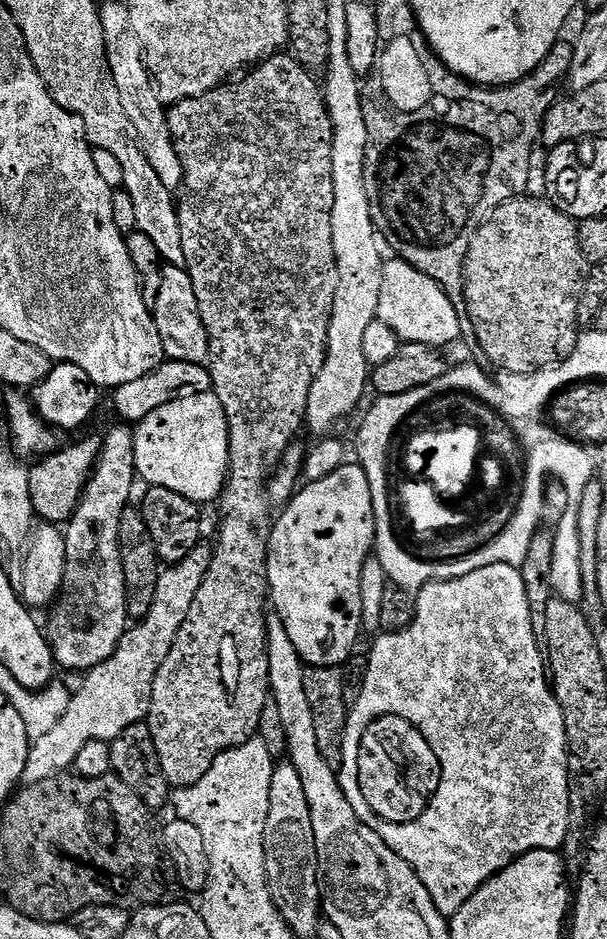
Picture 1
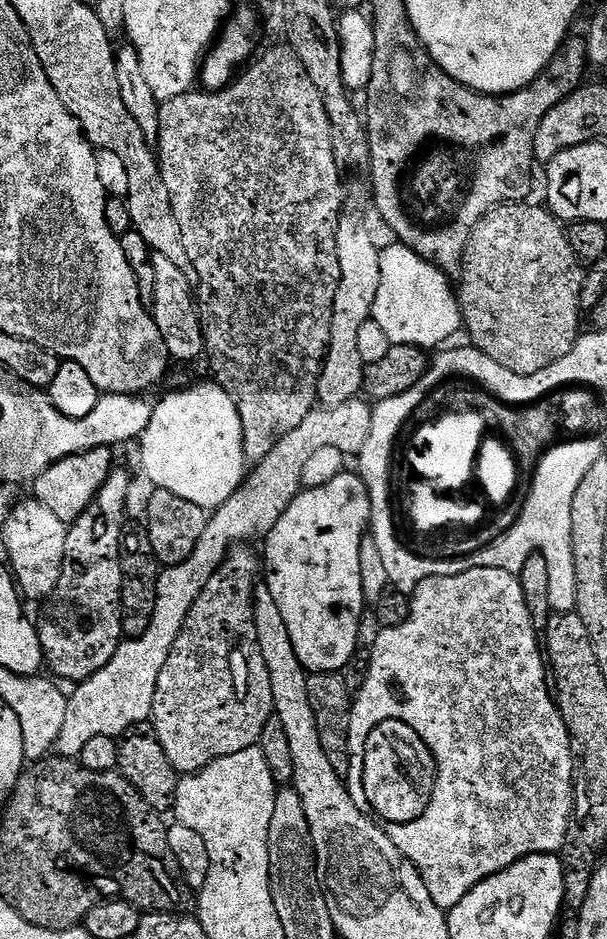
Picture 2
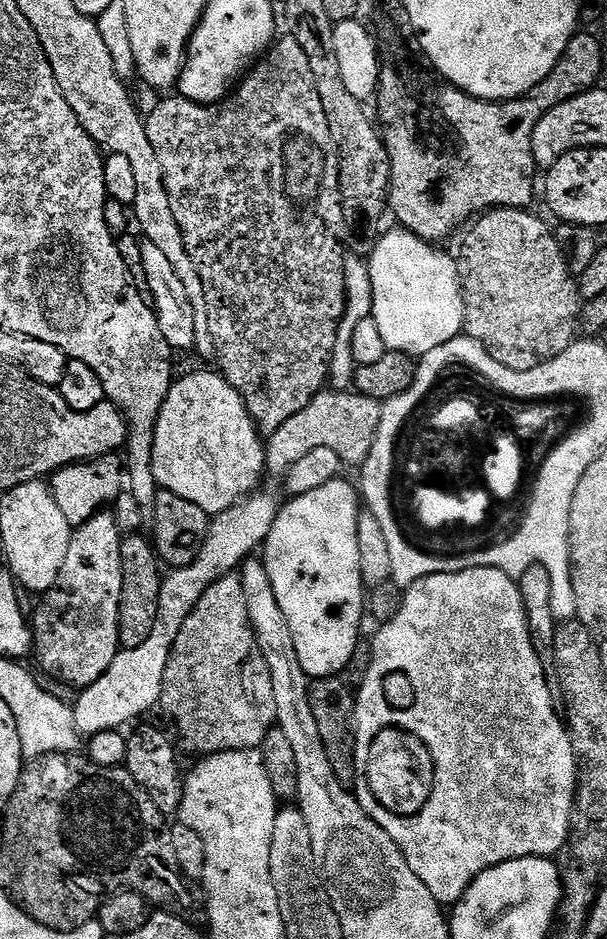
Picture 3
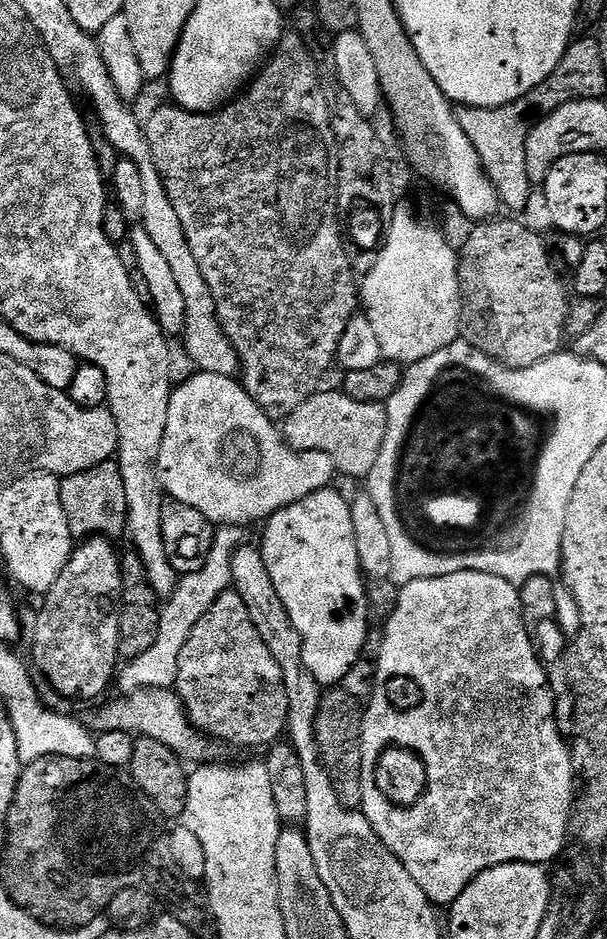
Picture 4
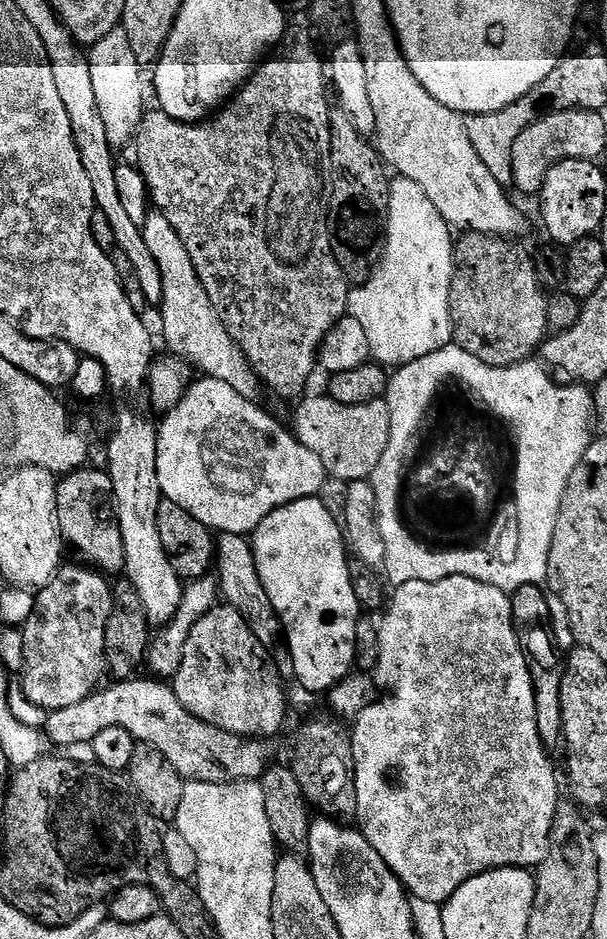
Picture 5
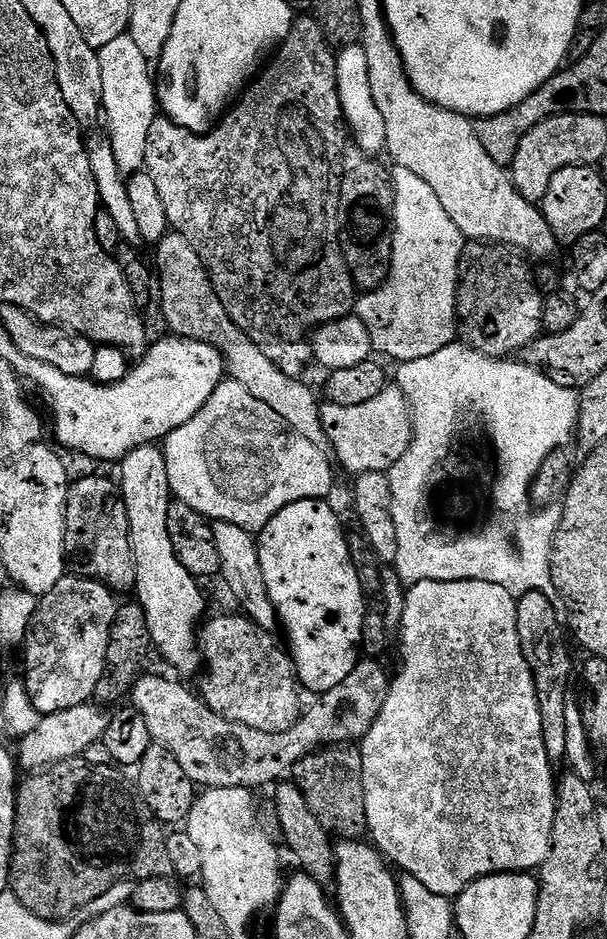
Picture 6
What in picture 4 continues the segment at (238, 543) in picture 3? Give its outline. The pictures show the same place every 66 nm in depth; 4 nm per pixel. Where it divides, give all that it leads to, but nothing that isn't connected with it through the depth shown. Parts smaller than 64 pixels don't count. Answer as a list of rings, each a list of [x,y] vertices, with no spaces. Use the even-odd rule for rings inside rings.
[[[220,526],[216,528],[216,537],[210,546],[206,562],[198,570],[181,575],[176,581],[176,589],[163,601],[160,608],[158,634],[141,656],[129,659],[128,664],[119,669],[120,692],[127,694],[138,692],[142,688],[171,689],[176,682],[178,662],[182,646],[190,636],[190,630],[198,624],[198,618],[206,614],[220,595],[232,588],[232,563],[234,554],[246,543],[245,529],[240,526]]]

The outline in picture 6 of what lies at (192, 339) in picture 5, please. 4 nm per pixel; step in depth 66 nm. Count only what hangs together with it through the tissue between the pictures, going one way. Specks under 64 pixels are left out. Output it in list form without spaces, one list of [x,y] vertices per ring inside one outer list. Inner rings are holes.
[[[172,230],[155,245],[154,252],[154,268],[156,272],[160,271],[158,302],[160,298],[160,308],[164,311],[165,322],[168,323],[167,331],[185,336],[187,340],[214,345],[224,355],[226,372],[231,379],[246,386],[246,390],[250,390],[254,398],[264,400],[266,406],[270,406],[270,410],[274,410],[274,414],[278,414],[278,418],[282,418],[282,422],[286,422],[286,426],[302,438],[321,446],[327,445],[328,439],[320,417],[321,401],[316,401],[315,394],[303,384],[303,379],[288,376],[278,370],[278,366],[274,366],[274,362],[270,362],[270,358],[266,358],[266,354],[262,354],[262,350],[258,350],[252,339],[232,321],[230,314],[226,314],[202,258],[198,258],[192,243],[179,232]]]

